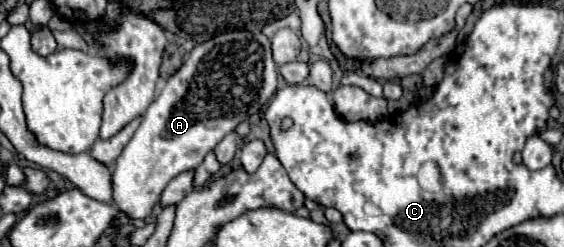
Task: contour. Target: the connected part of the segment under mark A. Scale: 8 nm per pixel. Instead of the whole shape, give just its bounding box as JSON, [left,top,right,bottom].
[112,31,278,219]

